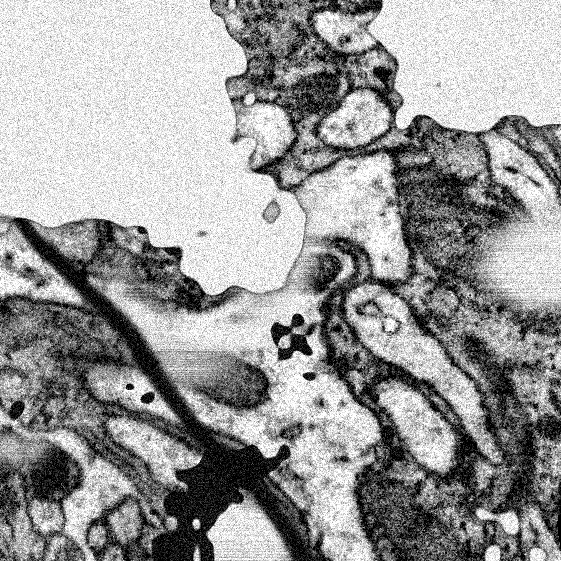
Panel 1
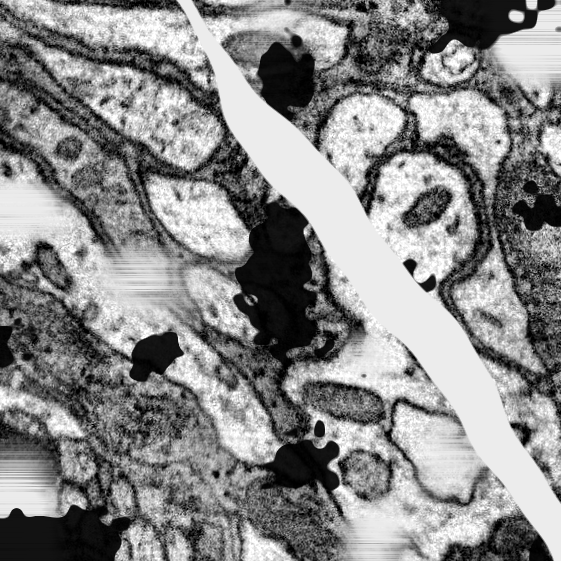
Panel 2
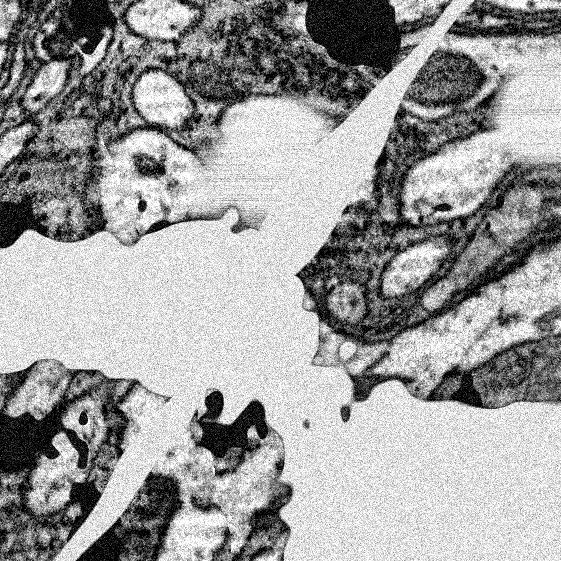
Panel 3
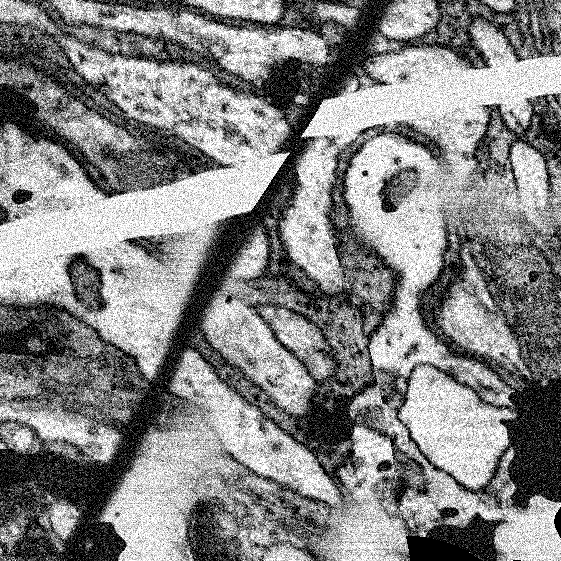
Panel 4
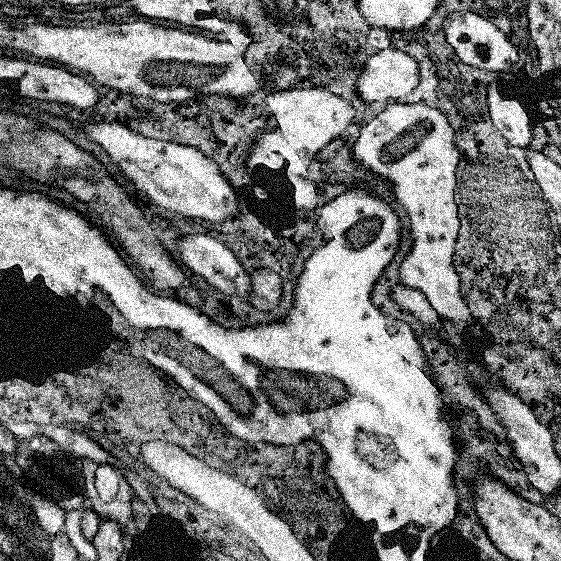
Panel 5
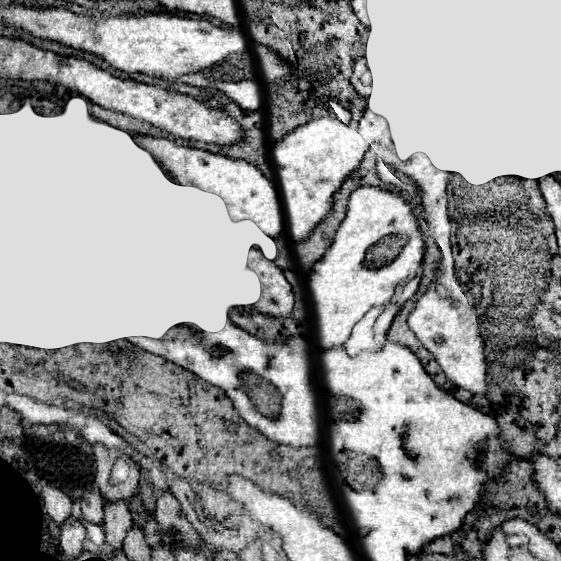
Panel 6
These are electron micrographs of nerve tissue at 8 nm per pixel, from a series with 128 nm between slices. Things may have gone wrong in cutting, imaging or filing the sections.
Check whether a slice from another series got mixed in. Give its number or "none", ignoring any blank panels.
none

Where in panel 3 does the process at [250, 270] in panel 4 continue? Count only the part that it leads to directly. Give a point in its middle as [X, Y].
[450, 186]

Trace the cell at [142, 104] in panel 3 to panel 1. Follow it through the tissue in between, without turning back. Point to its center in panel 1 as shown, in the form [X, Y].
[362, 117]

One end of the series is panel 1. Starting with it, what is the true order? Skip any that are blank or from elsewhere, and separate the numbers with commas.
1, 3, 5, 6, 2, 4

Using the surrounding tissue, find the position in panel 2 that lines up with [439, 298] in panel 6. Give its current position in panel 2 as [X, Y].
[467, 267]

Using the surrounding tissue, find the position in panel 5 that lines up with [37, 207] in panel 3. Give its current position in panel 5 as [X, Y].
[494, 220]

